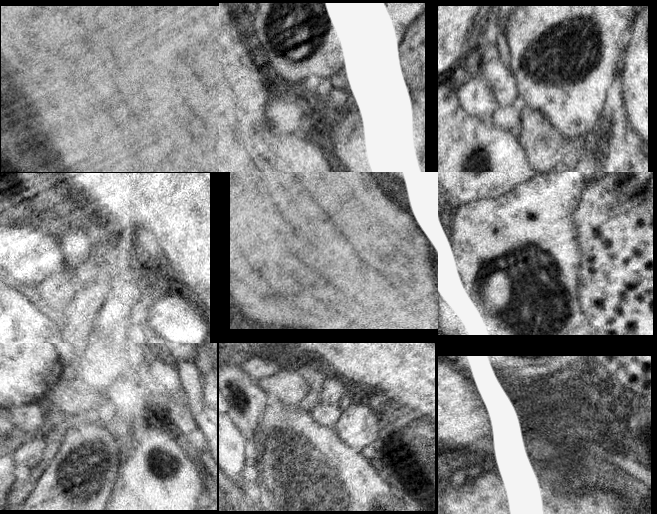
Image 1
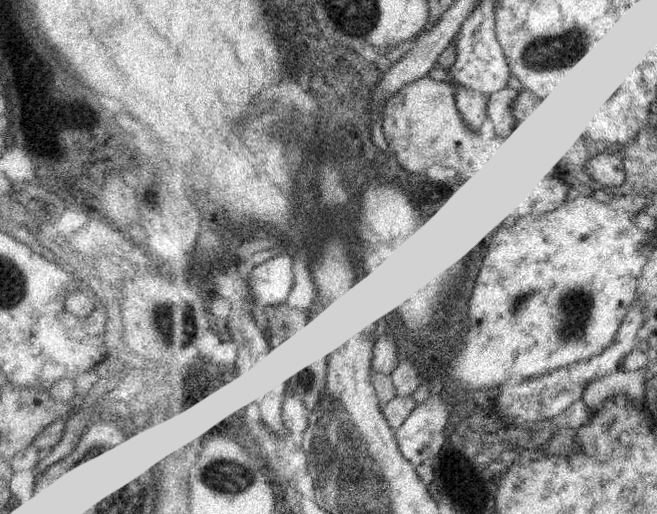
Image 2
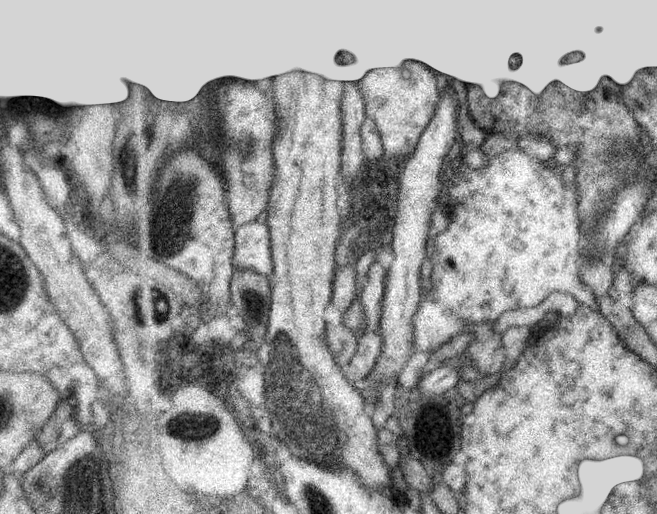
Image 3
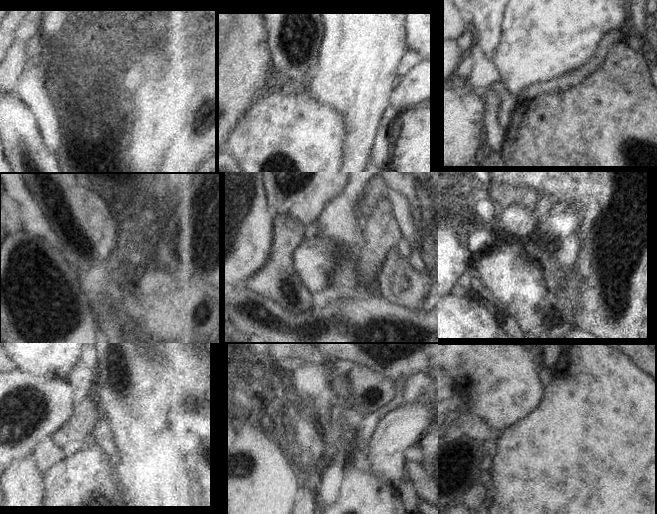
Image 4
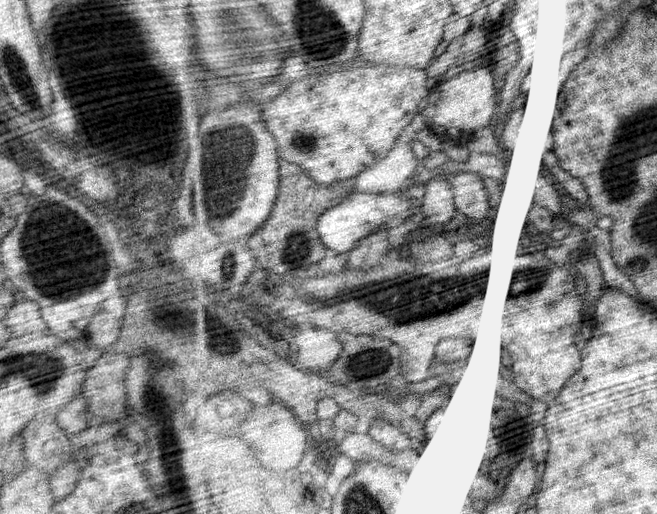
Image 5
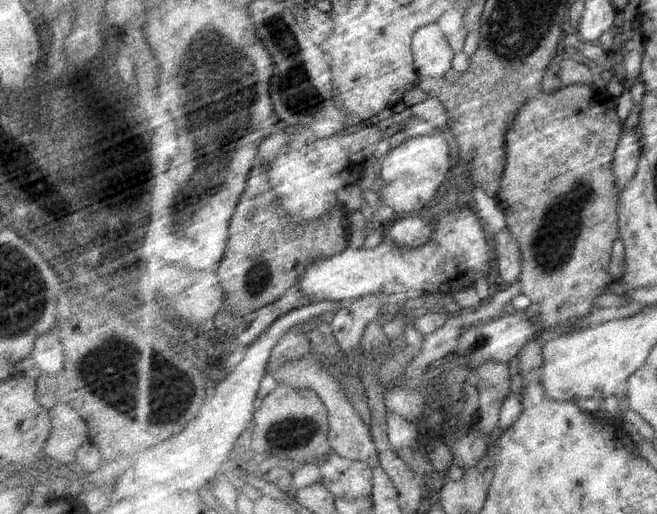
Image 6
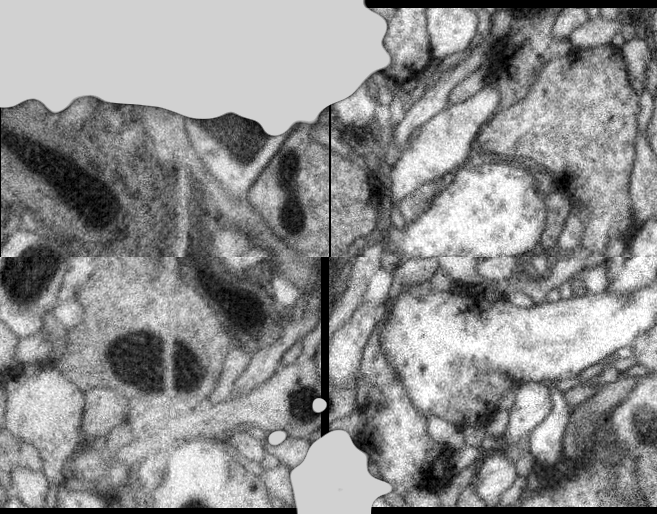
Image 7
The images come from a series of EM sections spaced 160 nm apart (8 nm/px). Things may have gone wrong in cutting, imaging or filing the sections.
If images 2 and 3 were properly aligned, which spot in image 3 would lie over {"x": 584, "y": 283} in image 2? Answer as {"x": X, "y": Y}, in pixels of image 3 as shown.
{"x": 529, "y": 228}

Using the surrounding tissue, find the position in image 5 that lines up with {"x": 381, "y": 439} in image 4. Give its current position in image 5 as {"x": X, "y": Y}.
{"x": 393, "y": 401}

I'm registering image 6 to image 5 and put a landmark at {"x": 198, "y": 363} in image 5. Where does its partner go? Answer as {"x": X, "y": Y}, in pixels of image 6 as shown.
{"x": 140, "y": 416}

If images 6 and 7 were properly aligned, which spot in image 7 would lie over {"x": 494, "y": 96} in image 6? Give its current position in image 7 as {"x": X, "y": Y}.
{"x": 512, "y": 64}

